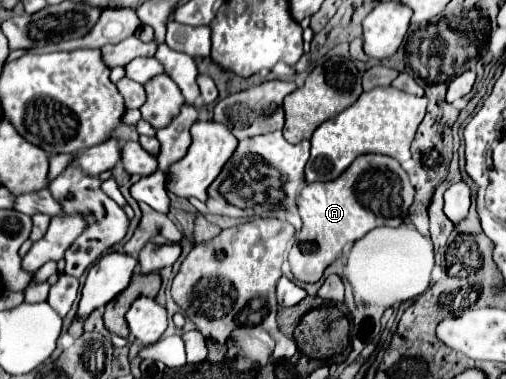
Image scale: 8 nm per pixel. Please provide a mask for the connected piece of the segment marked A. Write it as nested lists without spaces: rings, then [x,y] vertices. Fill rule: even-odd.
[[[363,154],[355,158],[355,164],[351,164],[337,180],[307,184],[297,200],[299,216],[303,220],[297,240],[313,242],[317,246],[315,250],[297,250],[299,254],[289,254],[293,276],[299,282],[317,282],[325,268],[341,254],[345,244],[353,244],[377,226],[399,226],[407,216],[413,194],[415,188],[411,186],[407,172],[397,160],[383,154]]]

